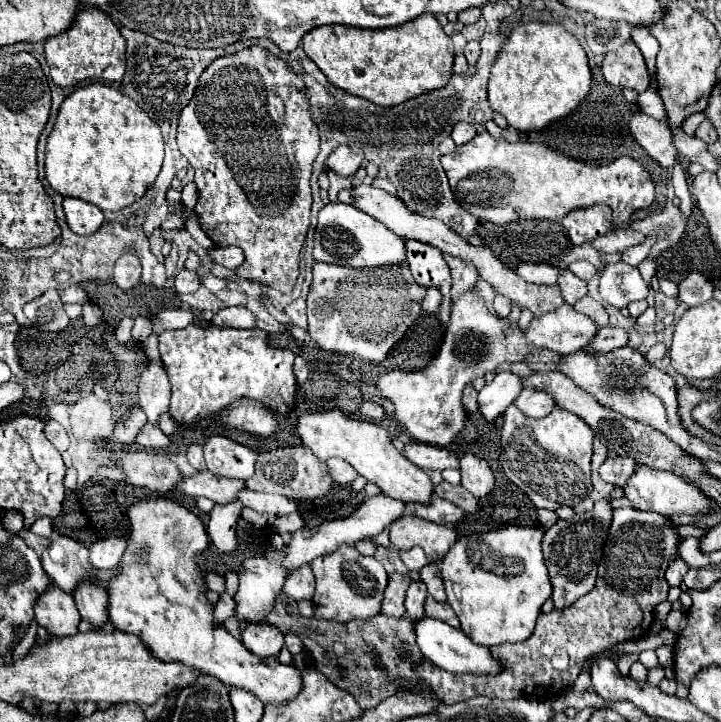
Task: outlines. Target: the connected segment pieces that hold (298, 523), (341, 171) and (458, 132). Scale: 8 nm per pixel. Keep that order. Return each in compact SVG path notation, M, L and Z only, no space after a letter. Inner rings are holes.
M300 511L280 516L274 522L278 534L294 533L304 527L303 514Z
M342 145L342 147L338 147L336 151L330 153L326 165L328 165L328 169L336 171L338 175L350 177L350 175L356 173L356 169L362 165L362 161L364 161L364 153L362 151L354 151L352 147Z
M466 121L456 123L454 129L452 129L452 133L450 133L450 137L454 139L456 145L468 143L468 141L472 141L476 135L478 135L478 133L476 133L476 127L474 127L472 123L466 123Z

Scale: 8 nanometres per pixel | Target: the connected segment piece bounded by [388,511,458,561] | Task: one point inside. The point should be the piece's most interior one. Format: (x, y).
(409, 531)

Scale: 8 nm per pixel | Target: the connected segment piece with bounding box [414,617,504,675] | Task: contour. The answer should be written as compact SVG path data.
M422 617L414 621L414 629L416 629L416 641L418 641L422 655L428 657L434 665L442 667L444 671L472 673L472 675L498 675L504 671L504 665L490 653L488 647L472 643L472 639L464 635L460 629L454 629L432 617Z

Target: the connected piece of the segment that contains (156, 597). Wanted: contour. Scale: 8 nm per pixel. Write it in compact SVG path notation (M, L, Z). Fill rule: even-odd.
M164 497L134 503L128 509L128 515L132 525L128 549L122 557L124 561L120 561L118 565L120 575L108 581L110 623L118 631L138 635L146 645L146 649L152 651L156 659L162 659L166 663L182 663L194 667L200 673L216 675L220 681L224 681L230 687L240 687L254 693L262 703L282 705L292 701L302 689L302 673L298 669L292 669L292 665L282 665L276 657L256 657L238 639L234 639L222 625L214 621L212 603L204 597L206 585L202 571L194 563L194 555L208 547L208 535L200 517Z

